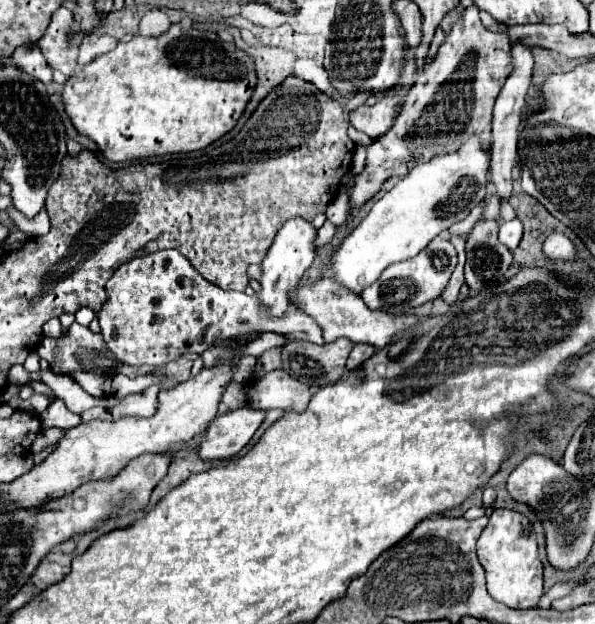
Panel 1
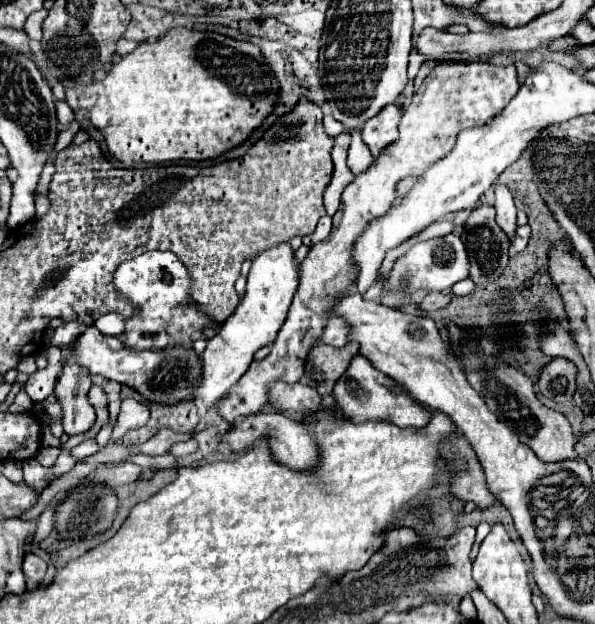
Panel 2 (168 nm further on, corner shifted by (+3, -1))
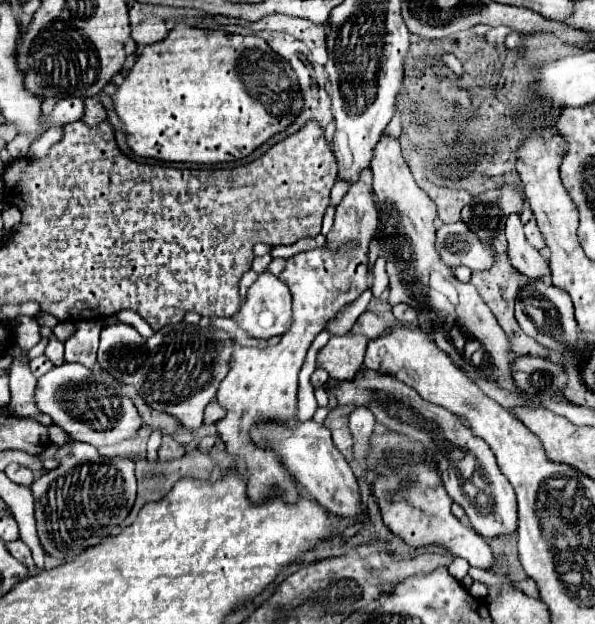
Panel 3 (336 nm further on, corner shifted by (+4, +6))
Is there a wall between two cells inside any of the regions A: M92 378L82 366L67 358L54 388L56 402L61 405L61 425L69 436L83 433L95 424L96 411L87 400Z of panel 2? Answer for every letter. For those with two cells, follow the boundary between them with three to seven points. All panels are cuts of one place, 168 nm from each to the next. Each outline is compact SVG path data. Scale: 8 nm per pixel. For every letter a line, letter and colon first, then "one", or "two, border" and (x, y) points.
A: one

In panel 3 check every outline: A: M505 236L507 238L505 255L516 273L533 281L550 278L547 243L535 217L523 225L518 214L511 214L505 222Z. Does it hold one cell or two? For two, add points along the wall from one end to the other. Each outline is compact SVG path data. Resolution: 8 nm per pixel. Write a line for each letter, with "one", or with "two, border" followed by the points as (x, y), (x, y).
A: two, border (523, 225), (523, 232), (527, 241), (545, 252)

